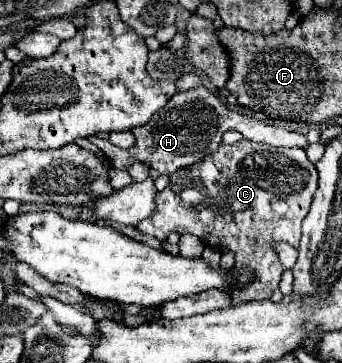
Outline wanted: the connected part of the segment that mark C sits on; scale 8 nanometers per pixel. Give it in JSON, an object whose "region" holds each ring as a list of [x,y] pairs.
{"region":[[[246,139],[224,145],[180,173],[170,175],[170,183],[156,195],[156,209],[152,217],[136,225],[138,231],[148,233],[160,241],[168,233],[198,235],[206,245],[228,249],[234,253],[234,271],[252,269],[248,287],[232,291],[234,303],[266,301],[278,289],[284,271],[278,261],[276,243],[284,241],[298,247],[300,225],[306,217],[314,191],[318,171],[298,147],[270,147],[266,143],[250,143]]]}

